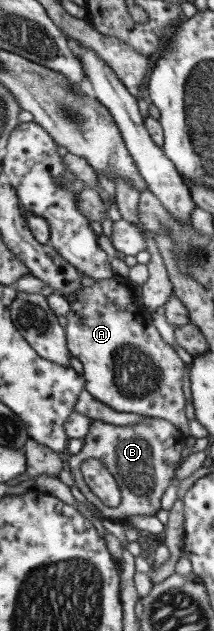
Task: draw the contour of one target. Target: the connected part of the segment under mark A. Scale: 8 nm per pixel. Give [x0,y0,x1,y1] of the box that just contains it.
[64,275,189,437]

